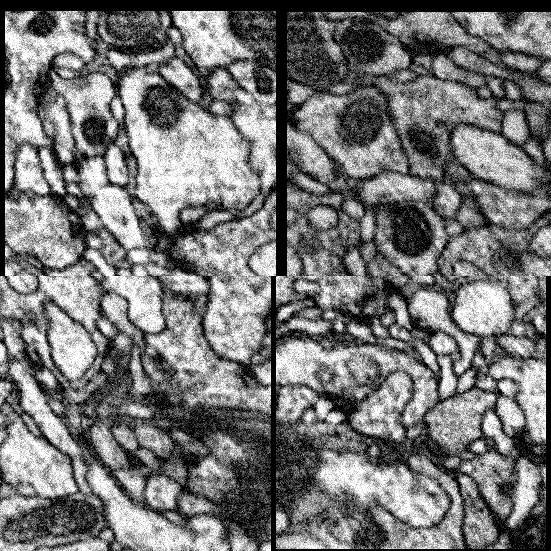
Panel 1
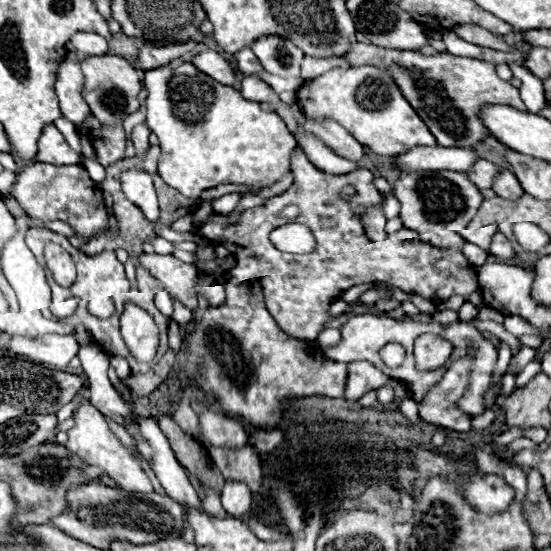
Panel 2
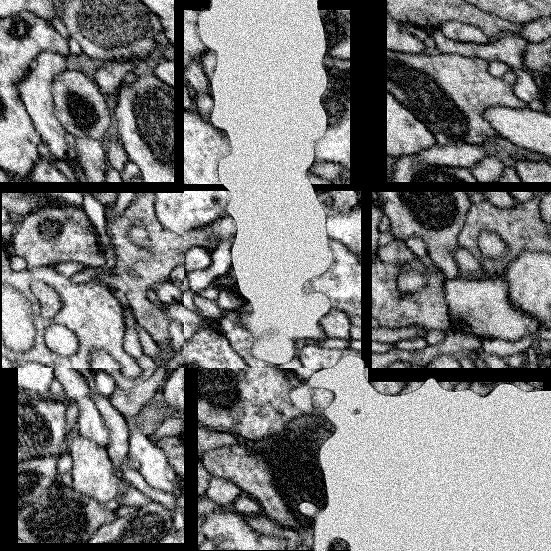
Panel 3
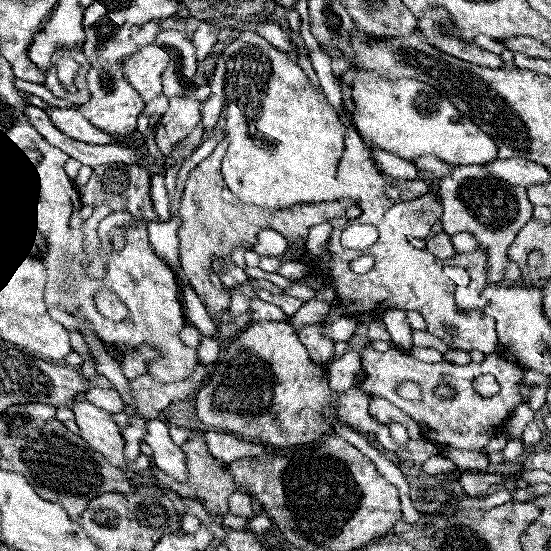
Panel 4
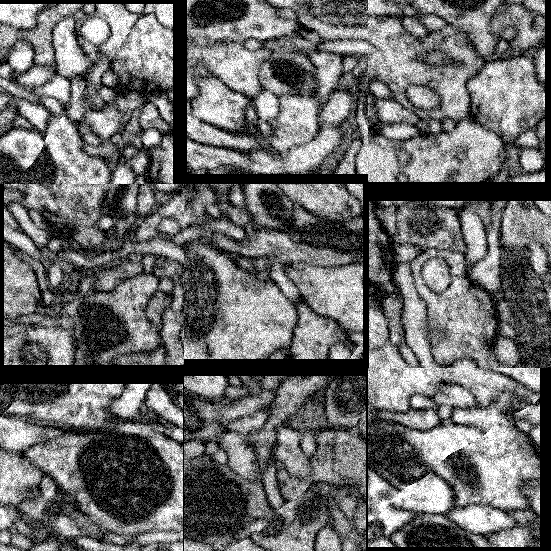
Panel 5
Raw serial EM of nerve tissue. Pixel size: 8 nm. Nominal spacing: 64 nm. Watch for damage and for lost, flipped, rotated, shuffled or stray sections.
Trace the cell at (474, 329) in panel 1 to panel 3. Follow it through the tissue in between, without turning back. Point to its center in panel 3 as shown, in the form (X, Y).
(541, 283)

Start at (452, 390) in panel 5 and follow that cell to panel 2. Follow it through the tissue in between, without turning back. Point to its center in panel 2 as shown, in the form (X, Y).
(473, 34)

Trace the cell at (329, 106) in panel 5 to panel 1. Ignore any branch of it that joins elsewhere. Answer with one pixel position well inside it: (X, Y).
(117, 167)

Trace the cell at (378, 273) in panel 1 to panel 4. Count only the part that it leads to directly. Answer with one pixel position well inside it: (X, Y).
(440, 246)

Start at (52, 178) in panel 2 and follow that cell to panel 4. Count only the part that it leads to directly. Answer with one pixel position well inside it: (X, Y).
(111, 188)

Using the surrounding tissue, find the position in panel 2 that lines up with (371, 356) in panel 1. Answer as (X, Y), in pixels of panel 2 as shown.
(442, 335)

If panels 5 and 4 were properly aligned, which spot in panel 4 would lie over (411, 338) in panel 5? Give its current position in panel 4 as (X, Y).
(73, 307)

